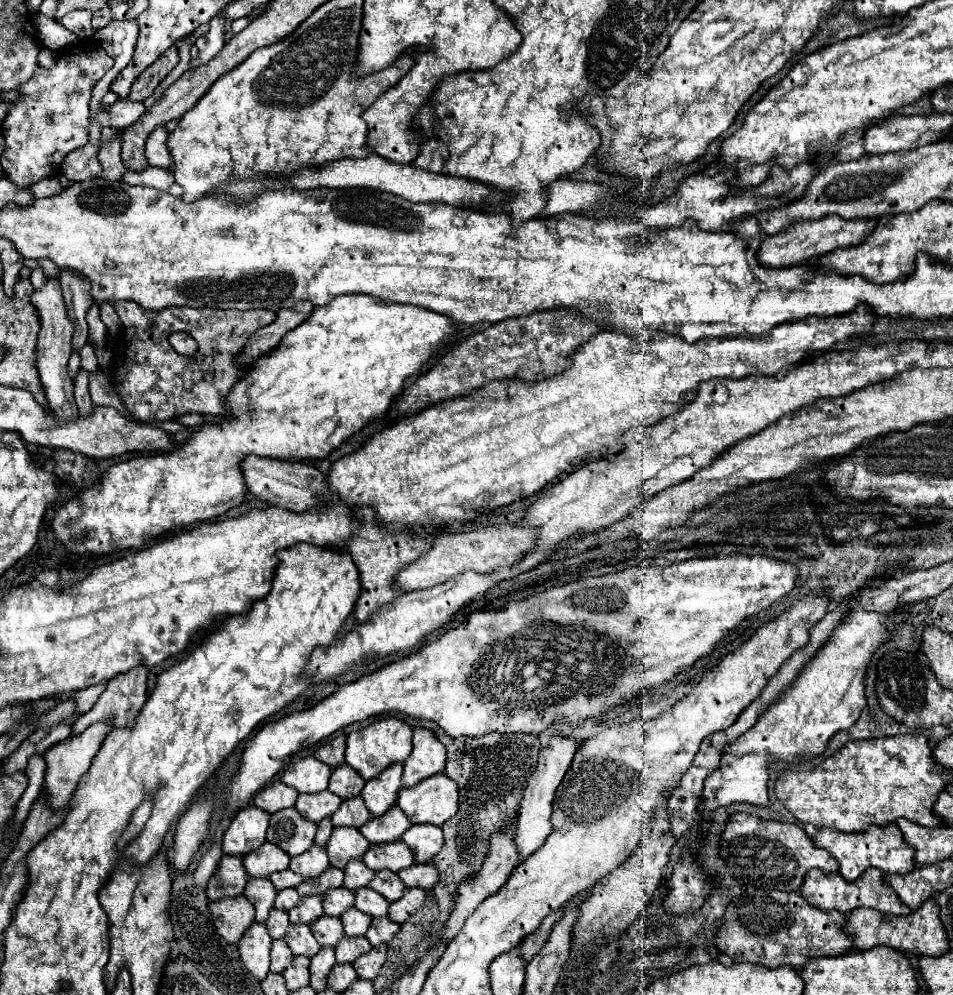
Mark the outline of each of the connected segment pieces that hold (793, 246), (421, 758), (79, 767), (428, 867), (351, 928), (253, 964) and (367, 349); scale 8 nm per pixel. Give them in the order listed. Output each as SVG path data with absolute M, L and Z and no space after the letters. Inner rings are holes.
M828 215L828 219L818 219L816 223L792 223L792 227L788 227L788 231L780 231L780 235L766 237L762 241L758 259L766 267L800 265L812 257L826 255L834 249L860 245L874 231L874 227L876 227L876 223L860 223L858 219L856 219L856 223L852 223L852 219L836 219L836 215Z
M414 727L414 749L404 761L402 785L412 787L418 781L444 771L446 765L446 747L436 739L430 729Z
M96 723L96 727L88 727L88 731L84 731L84 735L76 735L76 739L64 739L64 741L56 743L56 747L50 747L46 751L46 755L44 755L47 765L46 775L44 775L46 779L44 779L42 793L46 795L52 791L58 791L58 793L54 793L56 797L52 797L52 807L62 807L66 801L72 799L78 779L88 771L90 761L96 755L96 751L100 749L106 735L108 735L108 727L104 727L104 723ZM64 789L66 789L66 797L62 795Z
M414 863L412 867L400 871L398 877L404 881L406 887L432 889L438 883L438 871L432 863Z
M356 909L344 911L344 915L340 915L340 919L342 919L342 925L344 925L344 933L348 937L364 935L370 927L370 921L372 921L370 915L364 915L362 911L356 911Z
M252 923L238 941L238 953L246 969L258 979L266 979L270 967L270 935L262 923Z
M370 295L334 297L328 305L316 307L300 327L288 331L270 355L260 357L248 375L234 383L228 399L224 399L226 415L222 421L206 421L176 451L134 457L110 467L100 483L84 489L56 511L52 519L56 537L76 555L108 555L122 549L140 549L144 543L172 529L206 523L224 515L228 509L238 507L248 493L240 471L240 459L244 455L288 461L328 457L372 419L386 413L392 399L402 393L404 379L420 373L452 333L454 325L446 315L422 307L386 303Z

